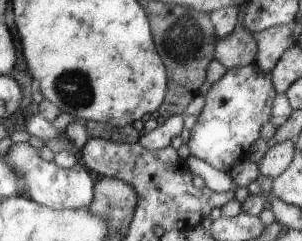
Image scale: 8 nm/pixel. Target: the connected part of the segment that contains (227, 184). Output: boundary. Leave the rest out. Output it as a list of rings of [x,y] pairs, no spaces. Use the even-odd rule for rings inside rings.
[[[193,156],[187,157],[186,163],[195,175],[199,175],[199,177],[205,181],[205,185],[211,188],[211,191],[219,193],[234,191],[235,197],[240,203],[243,203],[243,201],[247,199],[247,195],[249,195],[247,188],[237,186],[228,173],[219,171],[211,167],[208,163],[205,163],[202,159]]]

